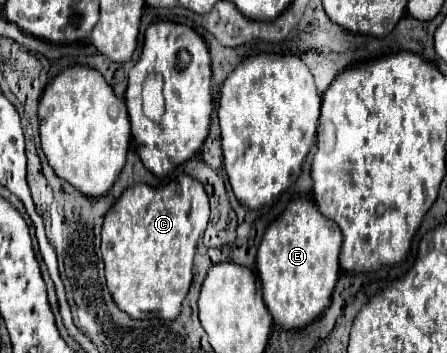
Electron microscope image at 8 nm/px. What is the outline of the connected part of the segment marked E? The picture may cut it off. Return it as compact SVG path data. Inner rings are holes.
M294 199L284 213L268 225L256 255L256 271L262 283L264 303L272 319L286 329L300 329L314 321L328 305L338 281L340 229L318 213L314 201Z

